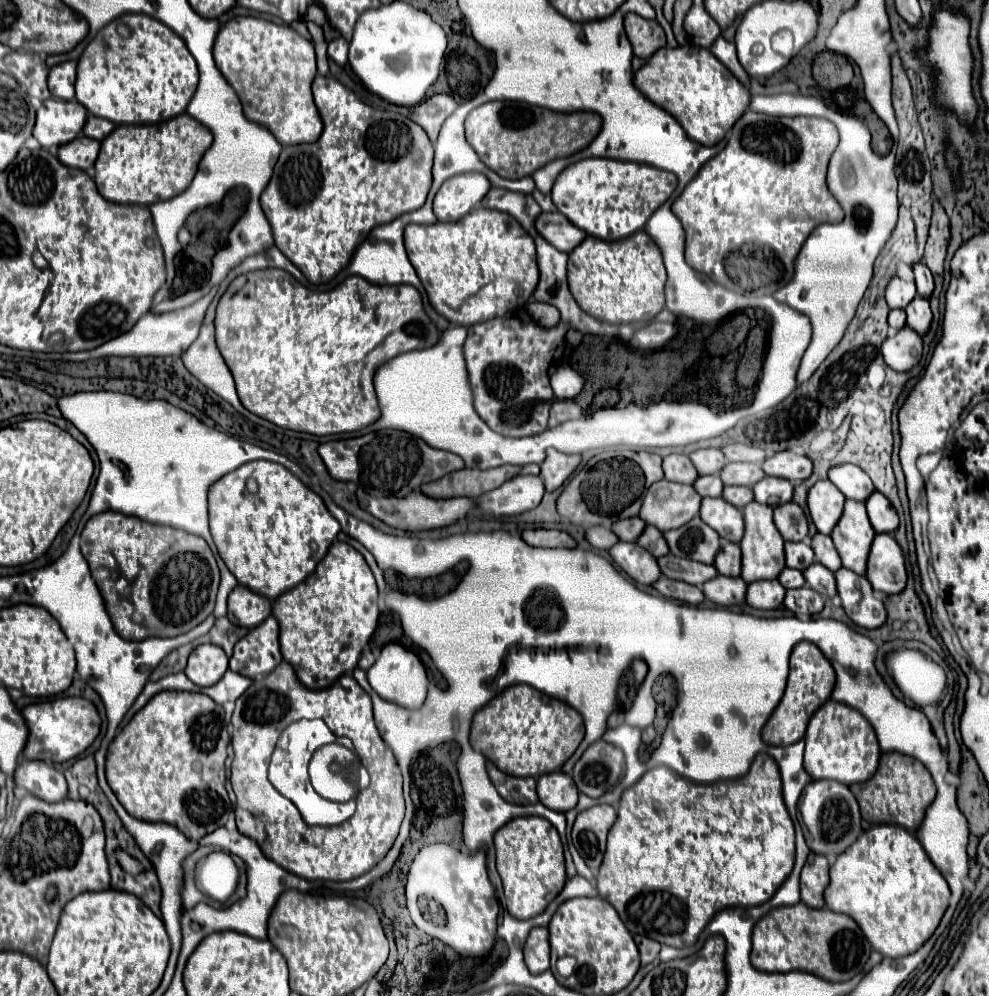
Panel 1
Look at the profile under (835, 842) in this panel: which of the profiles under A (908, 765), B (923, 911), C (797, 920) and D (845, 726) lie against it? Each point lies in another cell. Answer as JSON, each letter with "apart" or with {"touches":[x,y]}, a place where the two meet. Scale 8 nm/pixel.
{"A":{"touches":[857,801]},"B":{"touches":[850,845]},"C":"apart","D":{"touches":[832,779]}}

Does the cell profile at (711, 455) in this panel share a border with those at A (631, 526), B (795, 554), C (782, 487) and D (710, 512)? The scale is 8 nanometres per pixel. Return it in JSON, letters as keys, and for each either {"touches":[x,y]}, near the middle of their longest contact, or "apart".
{"A":"apart","B":"apart","C":"apart","D":"apart"}

